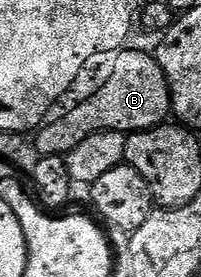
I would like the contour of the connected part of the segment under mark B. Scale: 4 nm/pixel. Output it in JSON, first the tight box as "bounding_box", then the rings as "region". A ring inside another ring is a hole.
{"bounding_box":[36,47,170,157],"region":[[[132,47],[118,52],[112,58],[113,70],[109,82],[94,97],[69,109],[58,121],[50,120],[36,130],[36,152],[43,157],[68,155],[83,139],[96,133],[138,133],[144,129],[156,129],[170,116],[169,84],[152,52],[140,53]]]}

